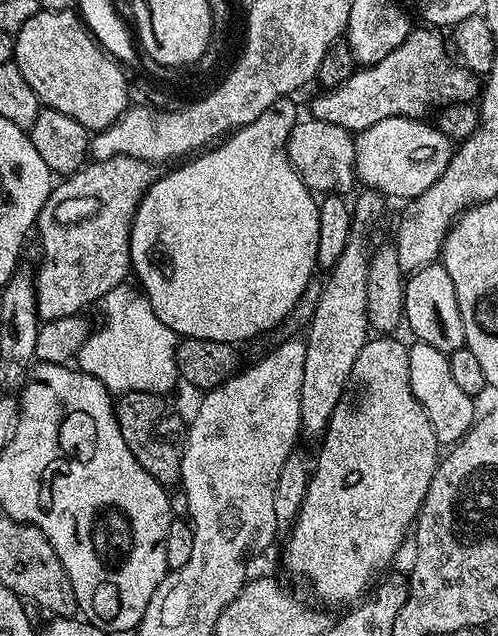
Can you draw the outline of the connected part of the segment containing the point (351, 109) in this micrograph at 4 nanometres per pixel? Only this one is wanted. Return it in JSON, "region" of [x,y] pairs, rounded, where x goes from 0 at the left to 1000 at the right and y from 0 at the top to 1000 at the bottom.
{"region":[[[829,46],[813,58],[813,64],[805,66],[805,71],[799,71],[797,75],[789,77],[785,83],[777,90],[765,93],[765,96],[757,96],[755,101],[745,104],[723,104],[715,112],[705,116],[701,121],[701,127],[685,127],[685,134],[677,134],[675,137],[667,137],[663,140],[643,142],[639,146],[641,151],[635,153],[633,157],[624,162],[624,175],[620,175],[622,186],[627,187],[643,187],[645,190],[661,190],[661,197],[685,197],[695,206],[707,209],[719,209],[731,206],[733,203],[741,203],[741,197],[757,197],[757,190],[765,190],[773,184],[797,184],[799,181],[809,181],[815,187],[849,187],[857,184],[857,179],[871,176],[876,171],[884,168],[900,168],[902,165],[910,165],[912,162],[946,162],[948,157],[956,154],[964,148],[966,143],[966,124],[960,116],[952,112],[944,112],[940,105],[932,105],[928,97],[916,96],[910,91],[908,82],[902,79],[898,82],[898,74],[890,69],[890,61],[880,47],[873,46],[849,46],[853,49],[841,49],[841,46]]]}

